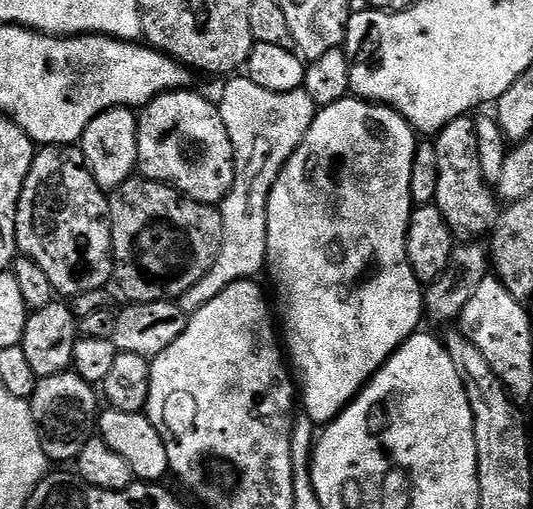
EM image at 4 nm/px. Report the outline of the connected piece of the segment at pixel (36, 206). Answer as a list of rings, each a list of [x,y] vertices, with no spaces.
[[[45,145],[32,160],[16,208],[16,247],[46,271],[61,298],[75,299],[84,293],[104,289],[107,281],[113,280],[112,220],[108,217],[108,199],[109,194],[98,187],[83,151],[76,145]]]

